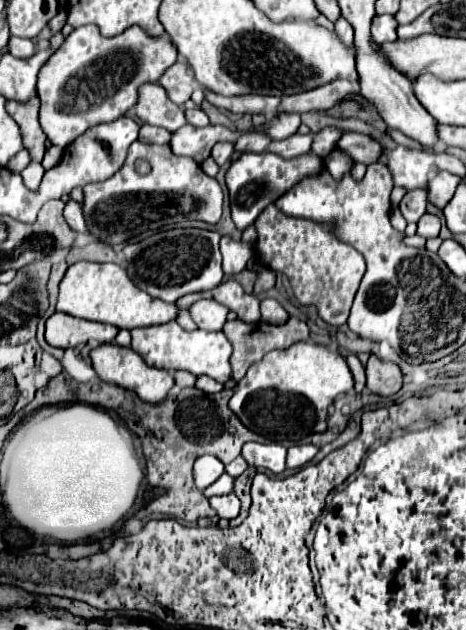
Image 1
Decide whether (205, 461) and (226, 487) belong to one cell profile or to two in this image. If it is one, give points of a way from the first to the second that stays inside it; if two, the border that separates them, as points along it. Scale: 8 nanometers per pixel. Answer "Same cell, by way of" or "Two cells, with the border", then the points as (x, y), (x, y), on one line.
Two cells, with the border (203, 491), (225, 473)

